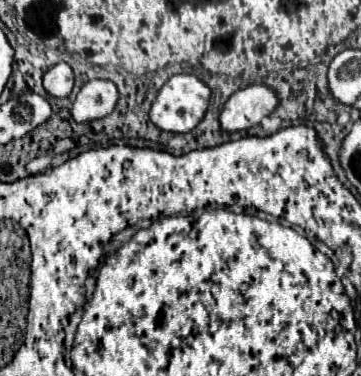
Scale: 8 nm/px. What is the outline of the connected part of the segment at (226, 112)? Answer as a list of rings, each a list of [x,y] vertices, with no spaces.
[[[251,84],[243,90],[237,90],[221,110],[219,124],[223,132],[239,132],[257,126],[261,118],[269,116],[279,104],[275,92],[269,86]]]

